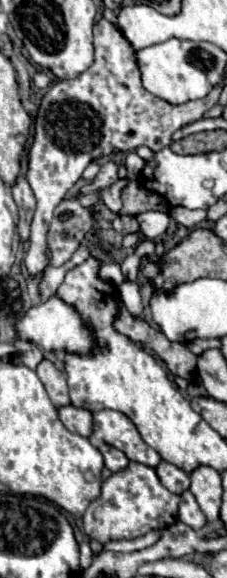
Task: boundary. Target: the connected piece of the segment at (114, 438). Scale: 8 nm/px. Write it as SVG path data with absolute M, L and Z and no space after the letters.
M104 409L94 413L94 437L120 449L130 461L158 467L160 455L144 443L136 425L120 411Z

